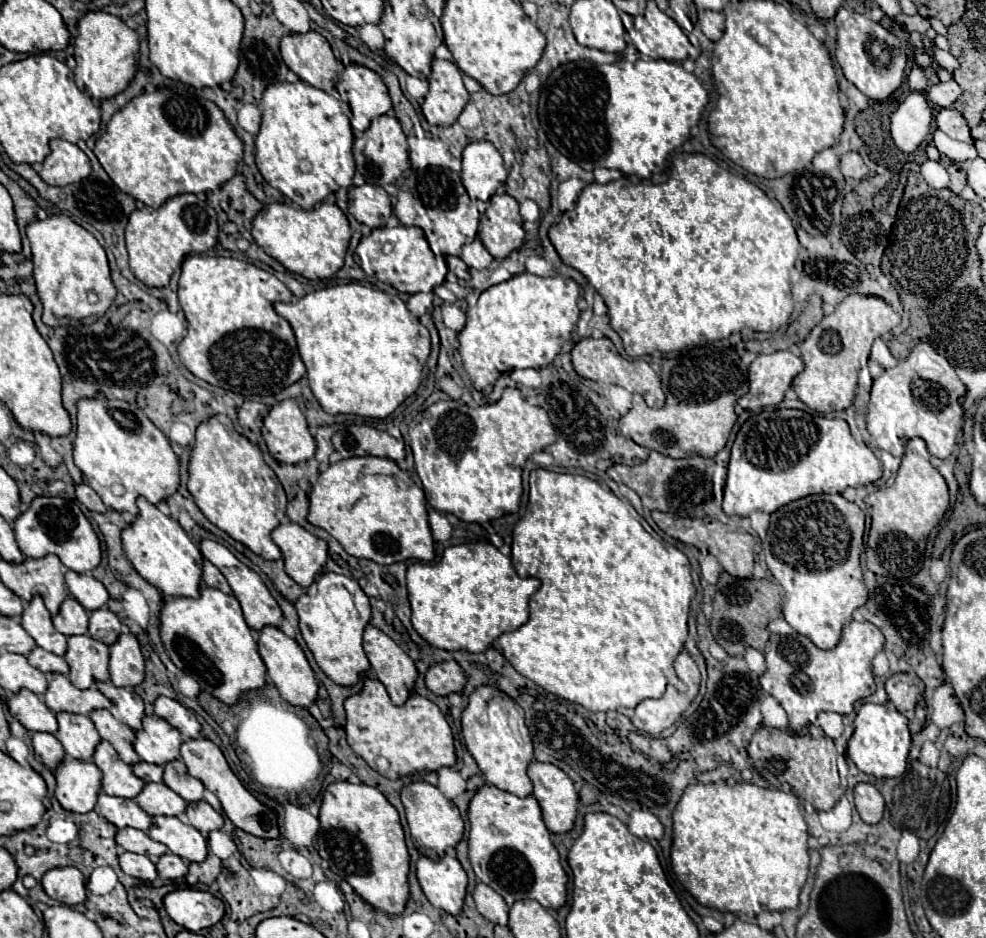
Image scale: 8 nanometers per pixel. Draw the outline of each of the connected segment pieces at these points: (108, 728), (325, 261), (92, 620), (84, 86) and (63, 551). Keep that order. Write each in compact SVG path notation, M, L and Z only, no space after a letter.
M95 710L89 714L89 718L93 720L99 736L117 750L117 754L121 756L121 760L125 764L133 766L139 762L139 756L135 754L135 750L131 746L131 742L135 740L135 732L129 726L115 720L109 710Z
M283 202L267 204L253 218L251 236L259 248L263 248L269 256L281 262L289 272L301 274L309 280L329 278L341 266L349 246L349 220L337 204L323 202L313 210L293 208Z
M99 608L89 616L89 634L91 638L111 646L121 634L121 620L107 608Z
M87 12L77 22L79 34L73 39L77 63L74 79L77 86L93 98L113 98L123 92L135 76L139 60L139 36L121 18L107 12Z
M57 496L35 498L29 510L13 522L13 530L19 542L19 550L23 550L27 558L43 558L47 554L55 554L69 570L75 570L79 574L95 570L97 564L101 562L101 548L97 534L93 532L89 520L79 510L79 504L73 504L65 498Z

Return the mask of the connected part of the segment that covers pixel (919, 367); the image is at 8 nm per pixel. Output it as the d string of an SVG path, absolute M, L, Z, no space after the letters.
M919 342L905 360L897 366L885 370L873 380L871 400L865 408L867 430L881 450L893 456L903 456L909 438L923 438L929 454L937 458L947 458L953 454L961 426L963 408L959 396L965 394L965 384L957 378L951 364L931 348L927 342Z

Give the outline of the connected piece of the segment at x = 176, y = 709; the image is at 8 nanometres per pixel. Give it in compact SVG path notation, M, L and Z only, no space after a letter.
M157 698L155 702L155 714L163 720L167 720L171 726L175 726L183 738L199 738L201 734L201 724L197 722L193 710L181 706L177 700L173 698Z

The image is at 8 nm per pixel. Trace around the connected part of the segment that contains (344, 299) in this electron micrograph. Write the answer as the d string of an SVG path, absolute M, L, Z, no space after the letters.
M351 282L309 292L307 296L289 304L277 302L273 308L291 324L297 336L301 360L307 368L311 392L327 414L387 418L405 398L409 398L419 388L421 370L431 352L429 330L407 310L405 302L399 296L367 288L359 282Z

